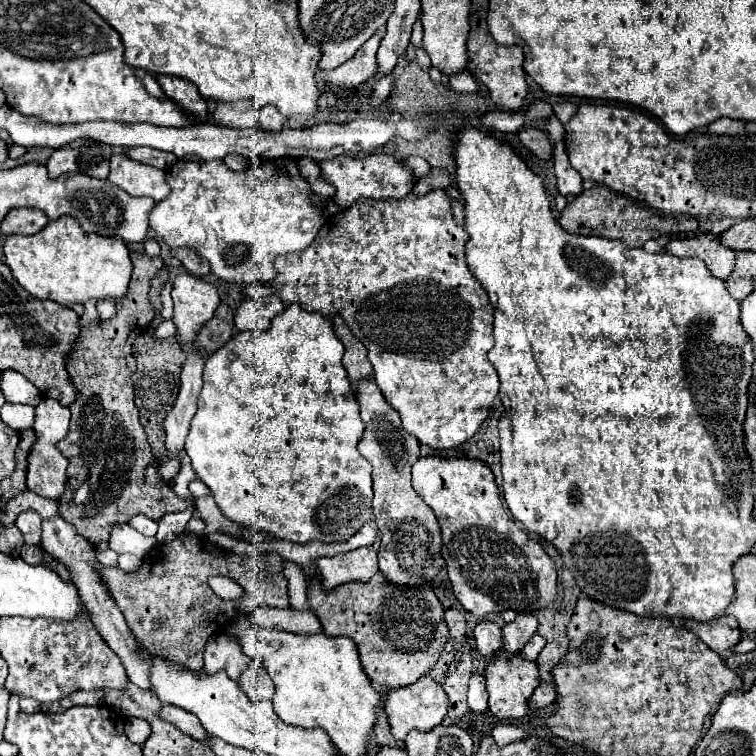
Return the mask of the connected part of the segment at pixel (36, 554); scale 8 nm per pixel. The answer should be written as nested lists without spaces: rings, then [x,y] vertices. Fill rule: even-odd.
[[[24,545],[24,548],[21,551],[22,559],[31,565],[40,564],[43,560],[43,556],[43,551],[39,546]]]

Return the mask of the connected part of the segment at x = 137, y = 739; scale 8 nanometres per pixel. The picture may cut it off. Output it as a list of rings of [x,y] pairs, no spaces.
[[[137,717],[127,719],[127,737],[129,737],[133,743],[143,745],[143,743],[147,741],[149,735],[151,735],[149,721],[145,721],[145,719],[137,719]]]

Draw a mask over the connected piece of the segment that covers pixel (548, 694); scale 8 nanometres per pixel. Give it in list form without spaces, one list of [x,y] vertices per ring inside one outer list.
[[[541,681],[539,687],[533,691],[533,695],[531,695],[531,699],[529,699],[529,705],[531,705],[533,711],[537,711],[537,709],[547,707],[547,705],[553,703],[553,701],[555,701],[555,689],[553,689],[553,685]]]

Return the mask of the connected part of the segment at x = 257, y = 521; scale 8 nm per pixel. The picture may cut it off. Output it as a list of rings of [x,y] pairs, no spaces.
[[[295,303],[295,305],[289,305],[283,313],[279,313],[271,321],[271,327],[267,331],[257,333],[257,335],[253,335],[251,331],[241,331],[207,359],[205,369],[203,369],[203,389],[201,389],[201,395],[197,401],[199,409],[191,421],[191,429],[189,429],[189,435],[185,441],[185,451],[187,451],[187,455],[191,455],[197,477],[201,481],[205,481],[205,485],[211,489],[217,505],[221,507],[221,511],[227,519],[233,519],[235,523],[243,523],[253,529],[261,529],[265,533],[273,533],[275,537],[287,539],[293,543],[345,541],[353,533],[357,533],[361,525],[365,525],[373,519],[373,513],[371,513],[371,499],[373,499],[371,465],[357,451],[357,443],[361,441],[365,425],[359,417],[359,403],[357,403],[351,383],[347,379],[347,371],[343,369],[341,355],[343,355],[343,347],[341,347],[341,341],[337,339],[337,335],[333,335],[331,319],[323,317],[317,311],[305,311],[301,305]]]

